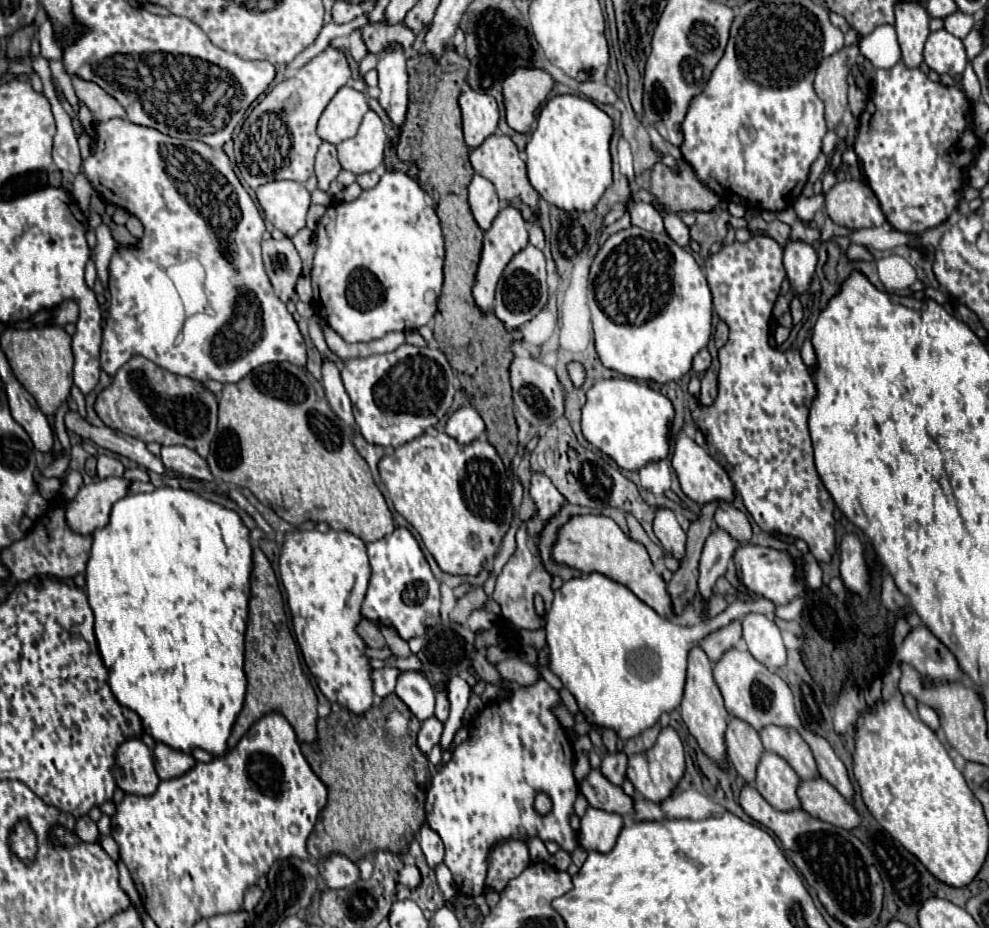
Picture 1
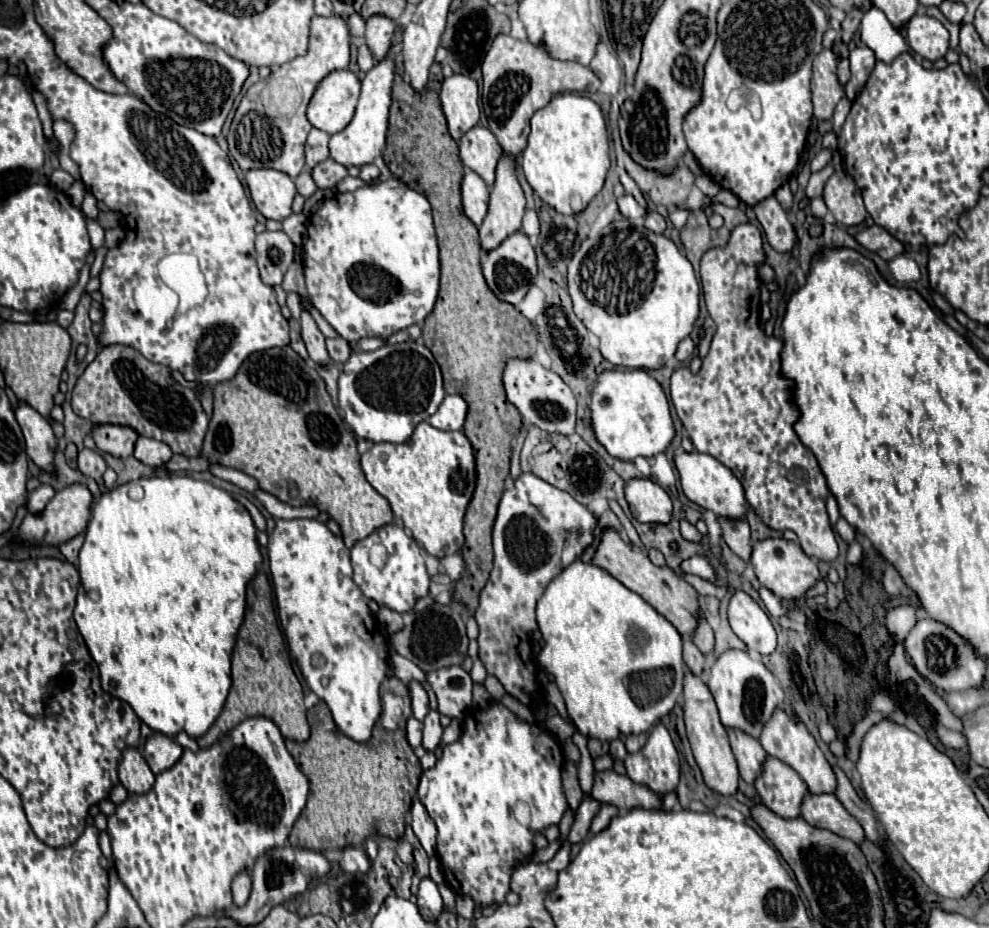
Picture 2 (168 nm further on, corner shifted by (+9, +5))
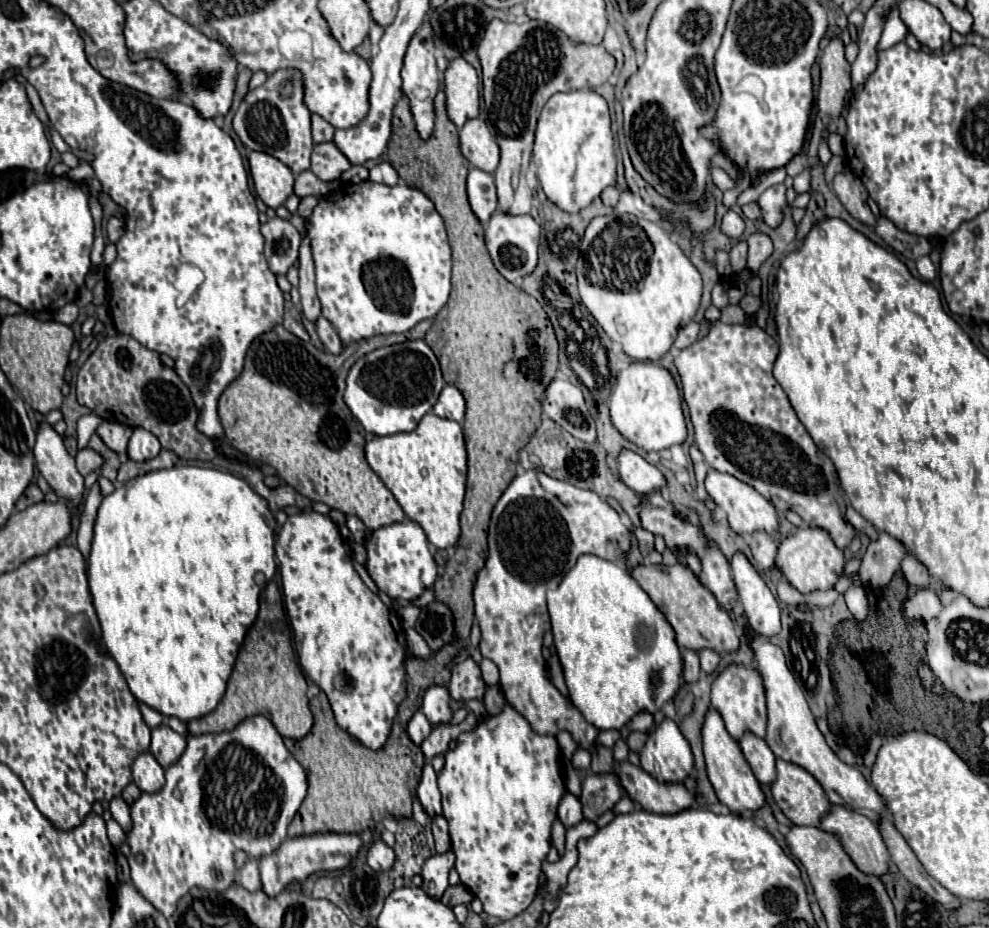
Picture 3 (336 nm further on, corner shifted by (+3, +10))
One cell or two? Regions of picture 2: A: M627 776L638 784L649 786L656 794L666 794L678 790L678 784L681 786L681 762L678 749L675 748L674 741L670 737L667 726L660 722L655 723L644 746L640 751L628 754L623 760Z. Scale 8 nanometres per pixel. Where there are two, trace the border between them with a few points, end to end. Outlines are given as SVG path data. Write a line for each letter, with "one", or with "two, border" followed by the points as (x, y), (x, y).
A: one

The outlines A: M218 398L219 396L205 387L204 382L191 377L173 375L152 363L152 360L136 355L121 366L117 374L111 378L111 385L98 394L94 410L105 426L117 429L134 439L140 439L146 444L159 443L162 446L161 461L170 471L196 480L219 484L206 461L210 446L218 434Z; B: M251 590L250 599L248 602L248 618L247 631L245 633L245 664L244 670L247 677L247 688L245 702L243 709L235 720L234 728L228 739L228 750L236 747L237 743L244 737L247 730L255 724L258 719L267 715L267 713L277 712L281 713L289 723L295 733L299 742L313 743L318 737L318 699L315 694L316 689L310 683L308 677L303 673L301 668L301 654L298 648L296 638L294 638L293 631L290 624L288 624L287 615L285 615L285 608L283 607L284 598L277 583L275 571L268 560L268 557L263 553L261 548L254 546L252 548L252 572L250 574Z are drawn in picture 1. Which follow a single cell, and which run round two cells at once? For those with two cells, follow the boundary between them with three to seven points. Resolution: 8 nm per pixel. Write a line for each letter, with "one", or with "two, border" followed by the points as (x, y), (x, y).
A: two, border (162, 446), (182, 444), (194, 449), (205, 458)
B: one

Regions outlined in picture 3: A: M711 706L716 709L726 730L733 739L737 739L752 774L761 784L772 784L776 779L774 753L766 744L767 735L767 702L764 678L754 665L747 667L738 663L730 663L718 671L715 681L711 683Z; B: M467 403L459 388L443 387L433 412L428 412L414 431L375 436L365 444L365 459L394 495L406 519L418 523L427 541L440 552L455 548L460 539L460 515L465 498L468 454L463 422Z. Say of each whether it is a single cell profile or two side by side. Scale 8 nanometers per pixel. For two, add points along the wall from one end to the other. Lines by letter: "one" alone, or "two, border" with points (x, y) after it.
A: two, border (764, 738), (751, 731), (745, 731), (738, 740)
B: two, border (433, 411), (439, 416), (451, 418), (462, 424)

